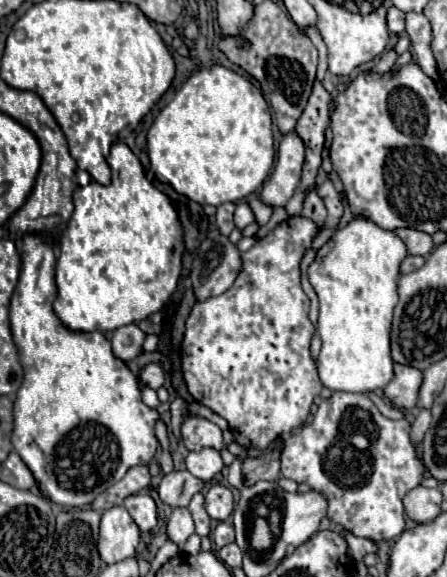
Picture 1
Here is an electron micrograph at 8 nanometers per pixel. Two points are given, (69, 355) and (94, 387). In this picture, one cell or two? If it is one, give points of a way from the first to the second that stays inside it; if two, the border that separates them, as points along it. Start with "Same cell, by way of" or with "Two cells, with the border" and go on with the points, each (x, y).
Same cell, by way of (81, 370), (86, 379)

